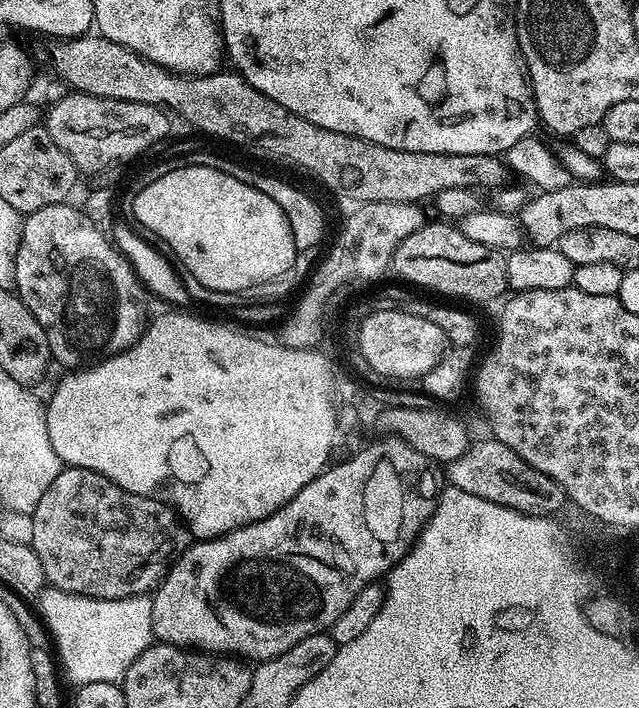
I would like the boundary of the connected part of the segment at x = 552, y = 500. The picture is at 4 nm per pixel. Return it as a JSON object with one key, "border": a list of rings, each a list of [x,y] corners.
{"border":[[[494,438],[480,440],[469,445],[467,451],[447,465],[447,483],[458,490],[466,490],[466,494],[474,494],[478,498],[486,498],[486,502],[501,504],[528,516],[555,517],[556,511],[563,504],[569,503],[564,488],[554,478],[542,474],[542,470],[534,470],[530,462],[526,462],[510,446],[498,442]]]}

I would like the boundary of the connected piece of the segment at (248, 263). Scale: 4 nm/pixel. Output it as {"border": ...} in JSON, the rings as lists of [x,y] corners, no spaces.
{"border":[[[190,166],[188,172],[172,172],[172,176],[164,176],[164,180],[152,184],[152,188],[136,200],[136,216],[169,240],[172,252],[180,252],[180,256],[184,256],[184,264],[188,264],[188,268],[192,268],[204,284],[212,284],[212,288],[244,288],[244,284],[252,284],[252,280],[276,276],[280,268],[294,268],[297,263],[294,238],[278,202],[274,202],[274,198],[266,198],[266,194],[254,186],[238,182],[238,178],[210,166]]]}

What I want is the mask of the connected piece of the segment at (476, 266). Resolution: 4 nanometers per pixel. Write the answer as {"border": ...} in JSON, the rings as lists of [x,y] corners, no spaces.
{"border":[[[425,222],[418,230],[414,230],[414,234],[405,238],[394,250],[391,271],[393,273],[396,271],[402,279],[409,280],[412,284],[433,288],[444,296],[461,296],[464,300],[499,301],[509,291],[504,256],[497,249],[482,246],[482,242],[470,242],[470,238],[466,238],[466,234],[462,234],[455,223],[440,223],[444,224]]]}

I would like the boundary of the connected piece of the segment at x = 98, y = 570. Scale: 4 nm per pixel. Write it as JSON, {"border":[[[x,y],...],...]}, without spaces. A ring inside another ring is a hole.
{"border":[[[61,467],[58,478],[46,486],[46,492],[34,506],[30,521],[30,543],[34,554],[38,554],[38,562],[42,562],[45,581],[63,592],[95,600],[121,600],[151,593],[181,547],[182,521],[171,504],[122,490],[110,478],[85,468]]]}

